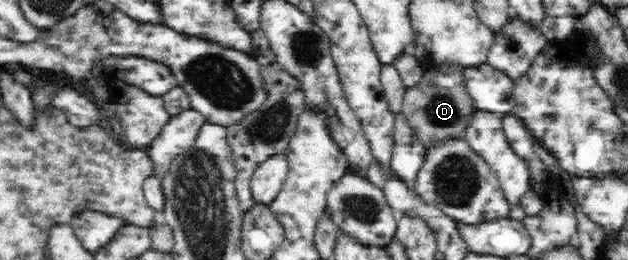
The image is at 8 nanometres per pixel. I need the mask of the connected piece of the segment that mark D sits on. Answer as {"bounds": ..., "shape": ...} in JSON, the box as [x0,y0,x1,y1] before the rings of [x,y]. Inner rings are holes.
{"bounds":[402,63,477,149],"shape":[[[425,63],[424,67],[427,72],[423,80],[414,87],[408,87],[404,94],[402,113],[408,119],[414,135],[430,149],[445,141],[463,139],[477,108],[464,82],[463,68],[451,65],[436,68]]]}

